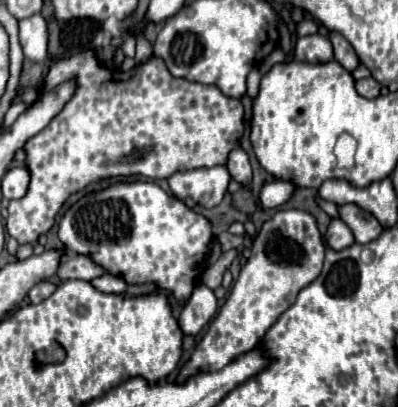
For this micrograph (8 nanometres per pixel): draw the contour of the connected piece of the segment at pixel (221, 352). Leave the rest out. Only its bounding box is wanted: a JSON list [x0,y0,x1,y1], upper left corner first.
[178,210,326,382]

